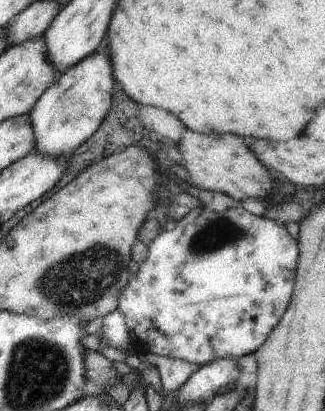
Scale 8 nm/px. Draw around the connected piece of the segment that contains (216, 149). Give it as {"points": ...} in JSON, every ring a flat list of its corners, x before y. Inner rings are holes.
{"points":[[184,129,180,143,177,143,176,157,188,172,187,182,198,189,225,193,236,201,244,201,248,197,264,199,274,193,277,185,272,185,268,169,264,169,256,153,247,147,242,138,231,133,201,134]]}

